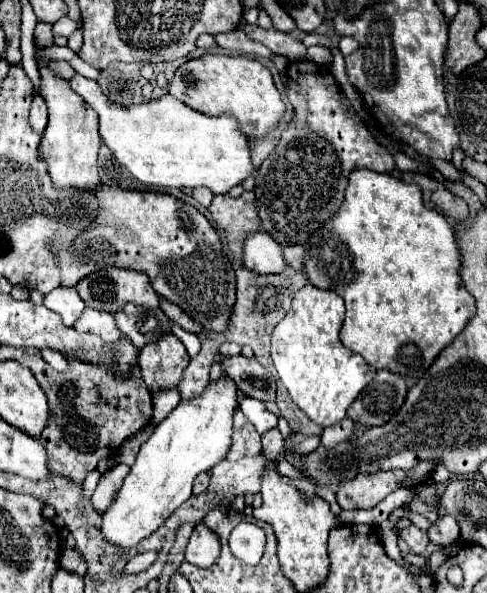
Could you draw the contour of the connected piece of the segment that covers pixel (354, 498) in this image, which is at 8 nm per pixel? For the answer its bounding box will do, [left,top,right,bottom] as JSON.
[336,461,438,509]

